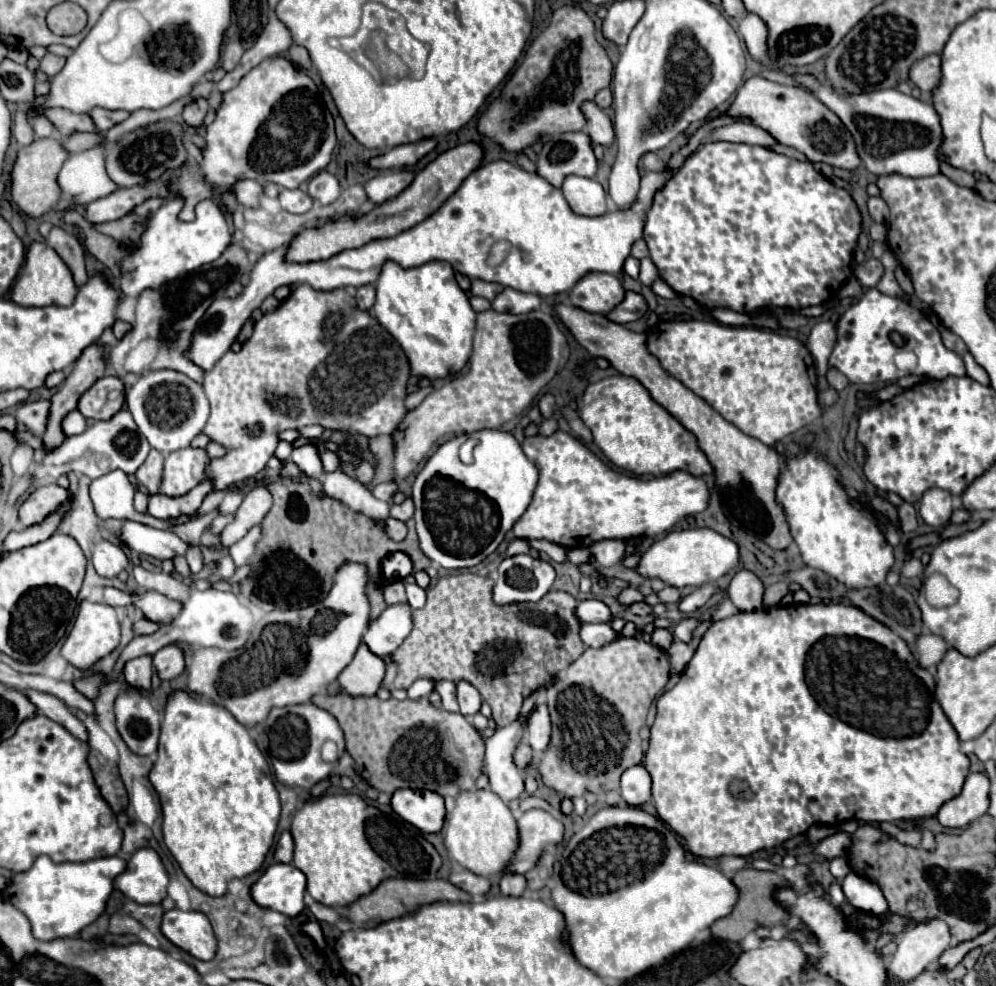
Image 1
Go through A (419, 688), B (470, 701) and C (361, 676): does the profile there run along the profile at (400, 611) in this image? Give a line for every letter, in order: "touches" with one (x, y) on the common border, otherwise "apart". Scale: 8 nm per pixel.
A: apart
B: apart
C: touches (373, 652)

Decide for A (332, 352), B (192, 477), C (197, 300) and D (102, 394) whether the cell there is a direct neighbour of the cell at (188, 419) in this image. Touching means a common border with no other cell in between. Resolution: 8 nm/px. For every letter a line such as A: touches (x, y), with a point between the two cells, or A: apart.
A: touches (209, 406)
B: touches (178, 449)
C: touches (174, 370)
D: touches (125, 396)

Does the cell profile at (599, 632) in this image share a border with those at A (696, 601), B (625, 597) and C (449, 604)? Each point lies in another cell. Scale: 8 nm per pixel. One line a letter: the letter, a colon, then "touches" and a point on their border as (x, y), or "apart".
A: apart
B: apart
C: touches (579, 636)

